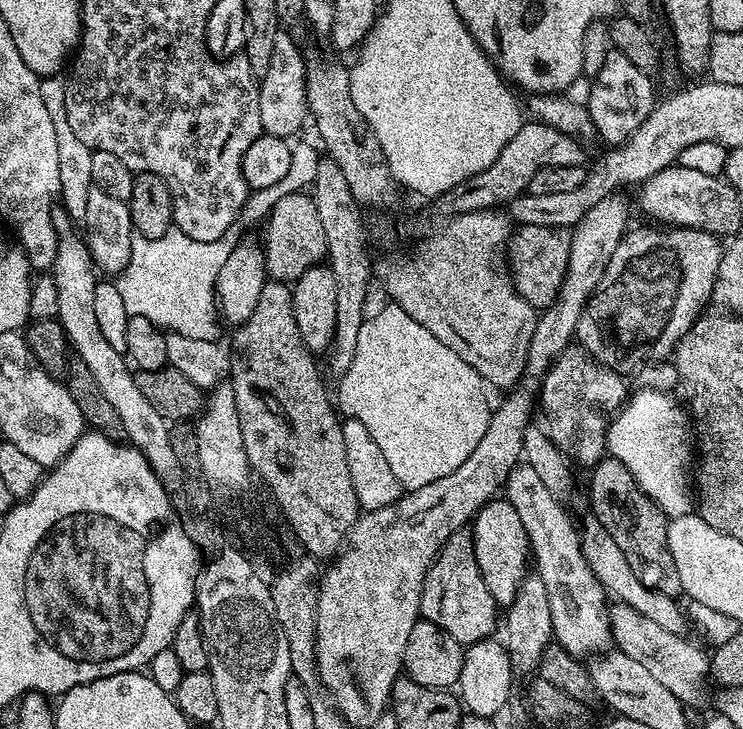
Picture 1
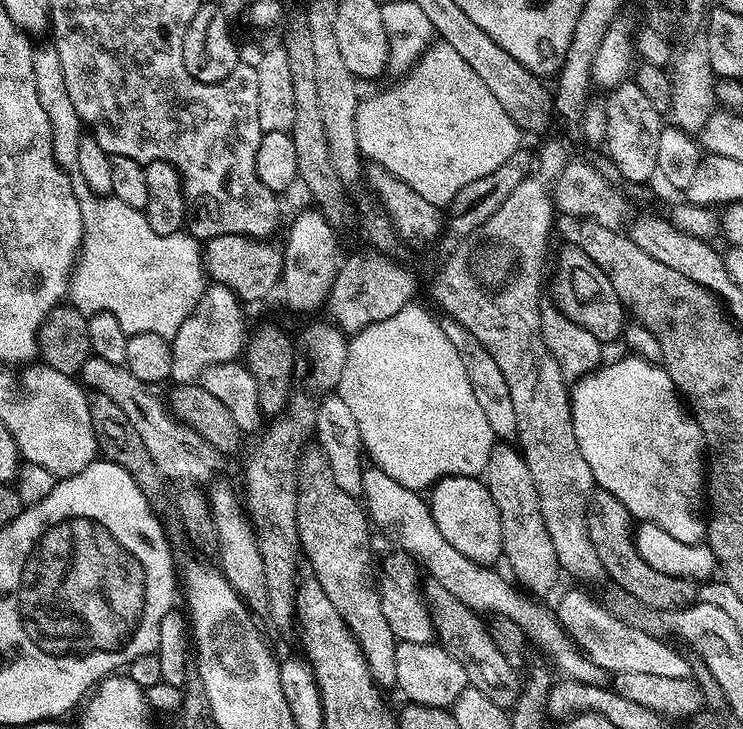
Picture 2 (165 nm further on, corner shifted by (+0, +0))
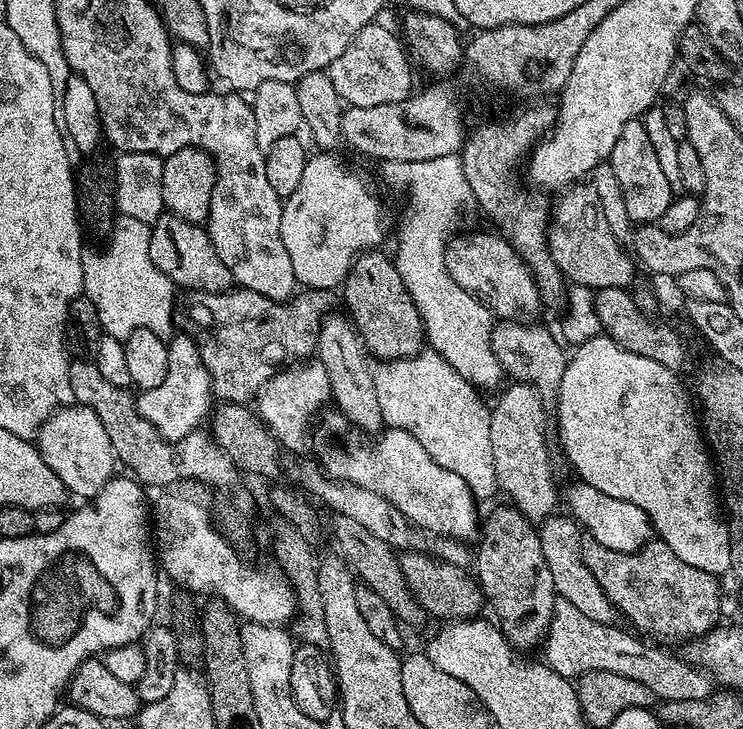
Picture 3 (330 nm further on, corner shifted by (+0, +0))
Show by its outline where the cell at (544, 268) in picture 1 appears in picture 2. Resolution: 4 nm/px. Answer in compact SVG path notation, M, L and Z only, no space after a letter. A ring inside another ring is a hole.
M572 246L561 254L552 288L552 298L557 307L572 322L578 322L578 326L590 330L590 334L594 334L594 338L598 338L601 345L608 346L611 340L619 341L623 337L626 325L624 303L618 298L614 286L610 286L610 278L602 274L600 267L580 247Z

